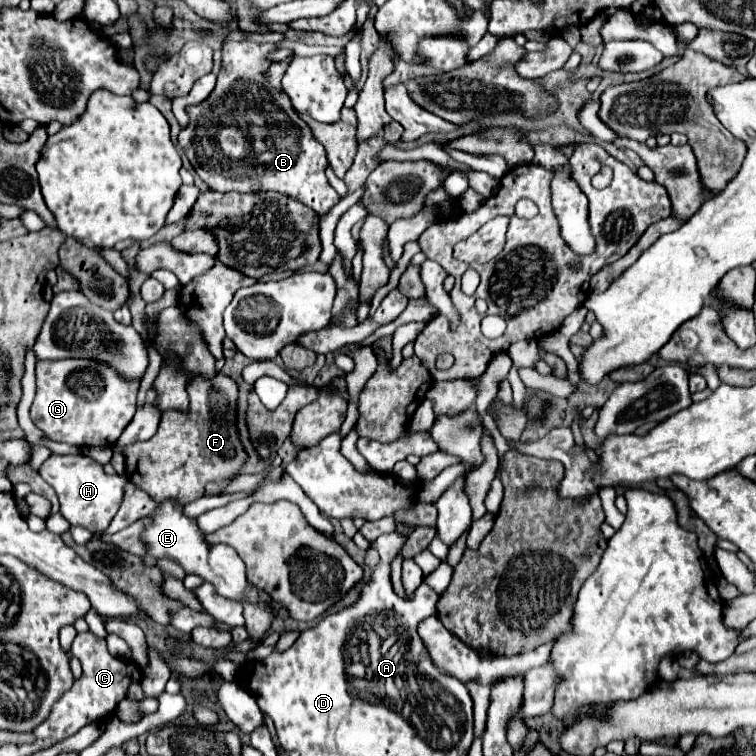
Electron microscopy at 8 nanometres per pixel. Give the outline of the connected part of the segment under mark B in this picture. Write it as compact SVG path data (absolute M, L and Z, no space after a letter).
M226 43L222 47L224 59L218 73L218 83L206 101L186 107L190 123L180 131L178 143L202 181L214 191L280 191L312 207L318 215L326 215L340 201L340 195L328 183L324 147L314 139L310 127L294 111L290 99L274 89L266 79L266 71L272 65L268 53L276 49L276 43Z

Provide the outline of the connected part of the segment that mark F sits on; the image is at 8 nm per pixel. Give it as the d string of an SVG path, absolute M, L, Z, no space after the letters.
M220 373L212 379L194 377L186 391L190 397L190 407L186 411L164 411L154 437L130 443L122 449L128 481L144 489L154 501L178 499L186 505L202 497L208 483L234 479L248 459L236 431L236 381Z

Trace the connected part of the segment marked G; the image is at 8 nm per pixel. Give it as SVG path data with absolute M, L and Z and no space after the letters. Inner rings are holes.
M36 361L36 397L30 417L52 441L76 447L114 447L134 417L138 389L140 379L126 381L112 365L98 361Z

